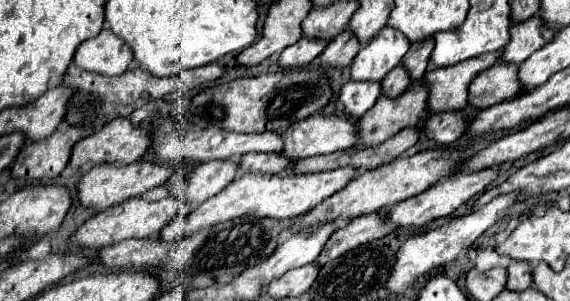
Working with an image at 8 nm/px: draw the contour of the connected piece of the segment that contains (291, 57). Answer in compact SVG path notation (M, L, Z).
M303 35L295 45L291 45L291 47L281 51L279 63L283 67L289 67L289 69L309 65L315 57L319 57L319 53L323 53L327 43L329 43L327 39L307 39Z

